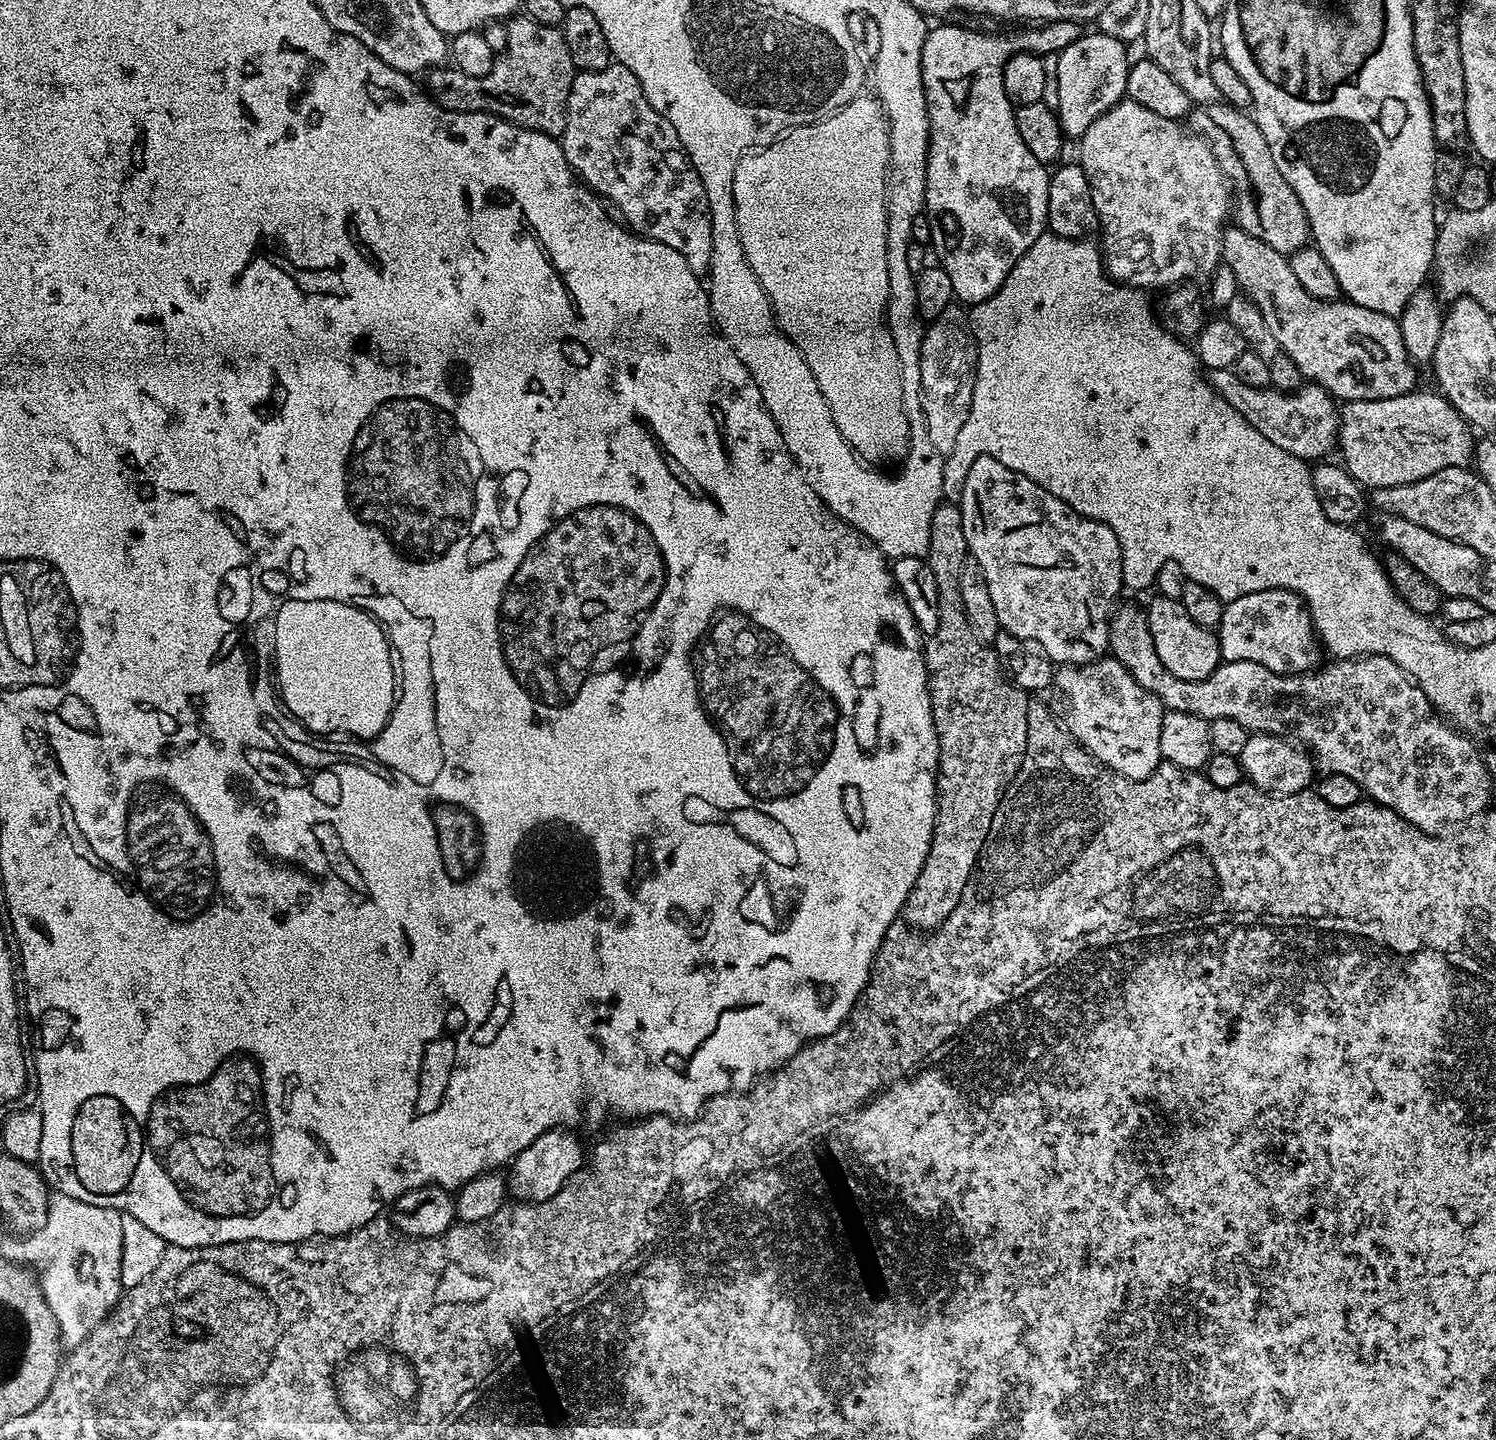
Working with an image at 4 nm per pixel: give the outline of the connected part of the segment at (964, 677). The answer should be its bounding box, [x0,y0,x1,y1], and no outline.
[902,502,1029,930]

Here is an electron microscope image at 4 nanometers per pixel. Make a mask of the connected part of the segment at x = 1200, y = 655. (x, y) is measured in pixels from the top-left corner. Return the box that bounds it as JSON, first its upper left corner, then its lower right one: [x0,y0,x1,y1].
[1146,594,1222,680]

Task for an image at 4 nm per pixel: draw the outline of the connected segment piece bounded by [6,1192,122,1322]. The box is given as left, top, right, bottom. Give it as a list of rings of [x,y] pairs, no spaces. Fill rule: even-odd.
[[[56,1192],[48,1201],[45,1224],[31,1237],[32,1248],[23,1244],[23,1239],[16,1238],[6,1249],[9,1260],[31,1266],[38,1273],[38,1283],[49,1309],[61,1308],[80,1318],[82,1310],[78,1308],[86,1300],[88,1318],[100,1322],[112,1304],[114,1308],[114,1302],[119,1301],[122,1289],[120,1271],[116,1268],[116,1224],[108,1224],[108,1216],[100,1216],[102,1209]]]

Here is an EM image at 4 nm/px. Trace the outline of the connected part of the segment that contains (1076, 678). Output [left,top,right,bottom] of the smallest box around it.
[1050,658,1165,780]

